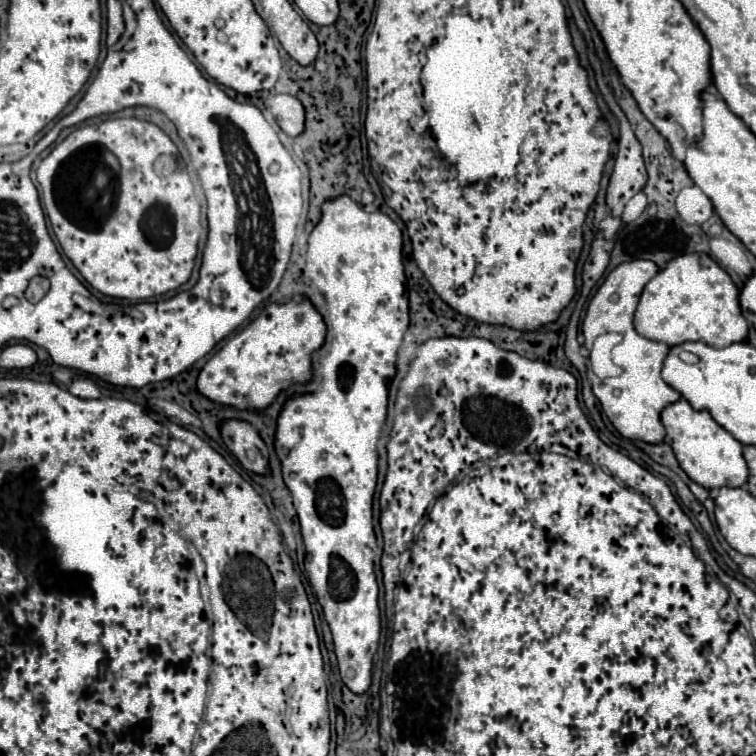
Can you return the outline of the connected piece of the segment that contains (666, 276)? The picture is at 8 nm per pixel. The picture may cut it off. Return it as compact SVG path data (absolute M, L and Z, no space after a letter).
M690 253L672 259L642 291L634 329L652 341L662 341L670 347L686 341L704 341L710 347L726 347L746 341L748 321L738 303L738 287L730 275L706 253Z

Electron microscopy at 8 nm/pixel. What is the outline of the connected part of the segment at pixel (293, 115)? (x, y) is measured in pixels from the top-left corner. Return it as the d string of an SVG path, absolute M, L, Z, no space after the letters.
M274 95L266 101L266 107L276 117L278 127L290 137L298 137L304 131L304 107L292 95Z

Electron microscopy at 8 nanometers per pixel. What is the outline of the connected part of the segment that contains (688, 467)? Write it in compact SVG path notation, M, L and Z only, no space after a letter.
M686 399L668 405L662 411L662 423L672 439L674 455L684 473L706 489L714 487L744 487L748 481L748 467L742 457L744 445L736 441L724 427L720 427L708 411L696 411Z

